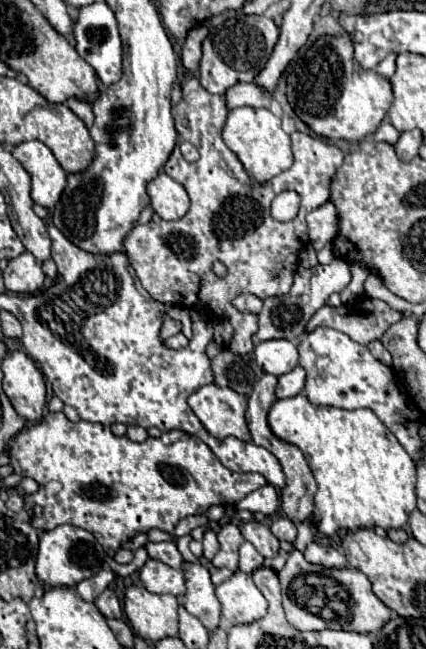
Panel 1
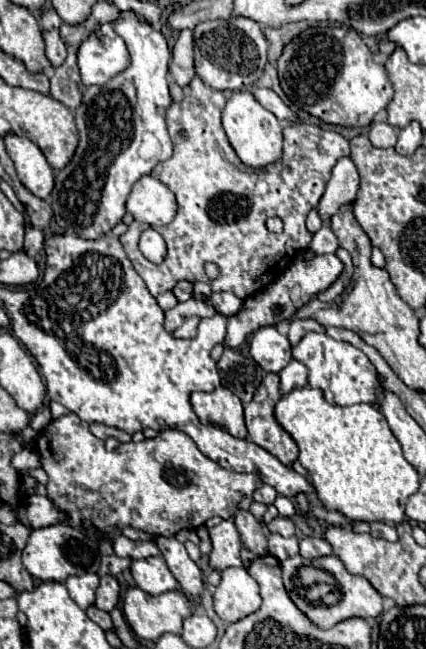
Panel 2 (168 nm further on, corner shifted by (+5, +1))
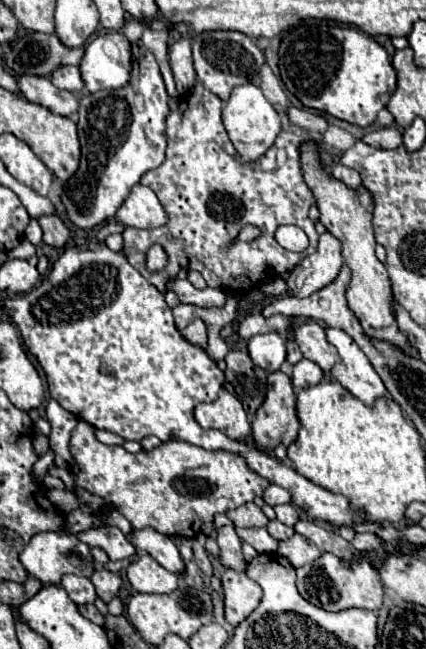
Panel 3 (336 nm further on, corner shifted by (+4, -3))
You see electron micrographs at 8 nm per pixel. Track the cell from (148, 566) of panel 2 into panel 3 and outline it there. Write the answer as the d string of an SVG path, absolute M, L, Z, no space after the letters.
M143 554L127 568L127 578L137 592L145 594L169 594L177 588L177 574L171 574L157 564L155 558Z

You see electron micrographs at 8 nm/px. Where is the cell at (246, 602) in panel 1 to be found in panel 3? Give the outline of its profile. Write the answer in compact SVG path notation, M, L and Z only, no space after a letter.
M225 570L221 582L225 594L225 620L237 626L259 606L263 590L245 572L235 570Z

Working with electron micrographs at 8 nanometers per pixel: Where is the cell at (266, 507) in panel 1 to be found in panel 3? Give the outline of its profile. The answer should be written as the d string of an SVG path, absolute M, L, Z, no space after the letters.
M271 484L271 486L265 490L265 494L263 494L263 500L265 500L265 504L269 504L269 506L287 504L287 502L291 502L291 494L289 494L287 490L283 490L281 486L275 486L275 484Z

